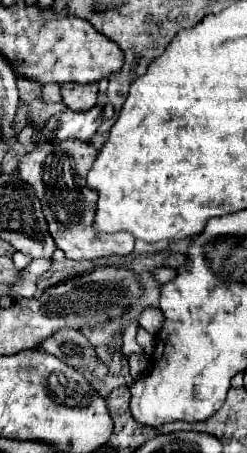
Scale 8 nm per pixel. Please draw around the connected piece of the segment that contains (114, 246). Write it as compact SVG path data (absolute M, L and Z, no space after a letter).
M67 139L67 141L49 141L41 147L35 147L19 163L19 175L23 181L33 185L49 233L55 239L57 247L65 251L67 259L97 259L105 255L129 255L133 251L135 239L129 233L99 233L93 231L93 215L97 195L87 187L87 171L91 169L97 151L87 143Z

